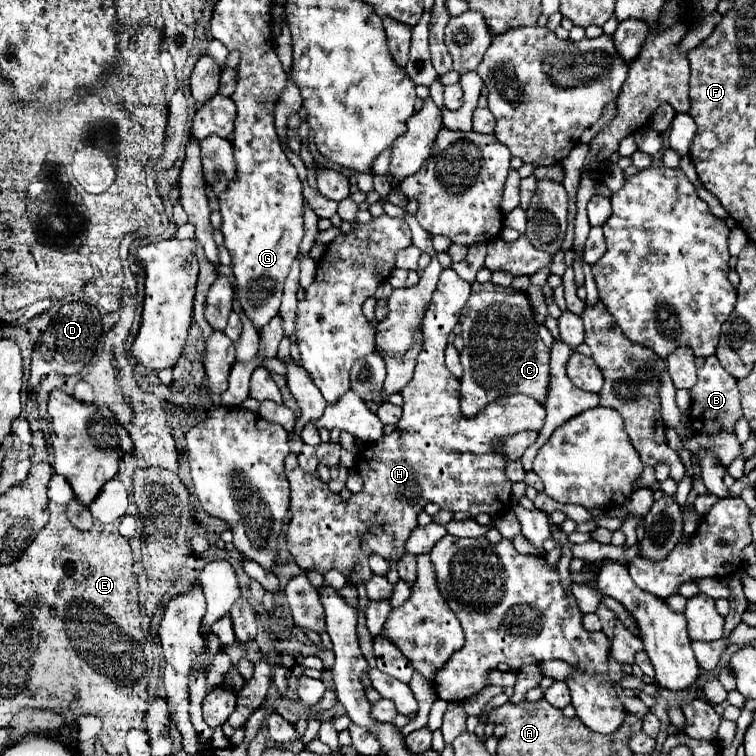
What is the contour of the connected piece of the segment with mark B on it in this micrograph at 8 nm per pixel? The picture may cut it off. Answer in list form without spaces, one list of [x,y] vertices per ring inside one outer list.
[[[716,355],[708,357],[704,367],[698,369],[698,381],[696,385],[690,389],[692,395],[692,417],[690,417],[690,425],[696,433],[718,433],[722,429],[726,431],[734,431],[734,423],[738,421],[738,417],[742,417],[742,409],[740,409],[740,393],[736,389],[736,379],[732,379],[732,375],[722,369],[720,361]]]

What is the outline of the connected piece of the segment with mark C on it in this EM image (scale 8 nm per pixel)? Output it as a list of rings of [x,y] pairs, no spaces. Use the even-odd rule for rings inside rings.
[[[472,283],[468,305],[460,313],[464,349],[460,351],[464,375],[460,379],[460,409],[464,417],[474,417],[484,405],[502,395],[524,393],[538,403],[546,401],[550,385],[550,349],[538,335],[528,297],[494,283]]]

